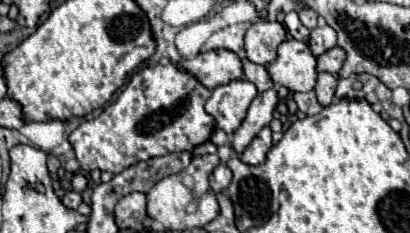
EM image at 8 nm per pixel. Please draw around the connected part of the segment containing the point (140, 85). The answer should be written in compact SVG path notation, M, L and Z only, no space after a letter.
M173 62L145 66L145 68L141 68L139 72L135 72L131 76L127 86L123 88L123 92L115 100L115 104L109 104L101 112L101 116L93 118L93 120L85 120L79 128L75 128L69 134L69 142L75 150L77 160L81 162L83 172L87 172L87 174L95 168L119 174L125 168L129 168L129 166L133 166L141 160L149 160L149 158L155 158L155 156L165 156L169 152L193 150L195 146L207 142L211 138L213 130L215 130L213 128L215 120L203 108L209 96L211 96L211 92L191 72L181 70Z

